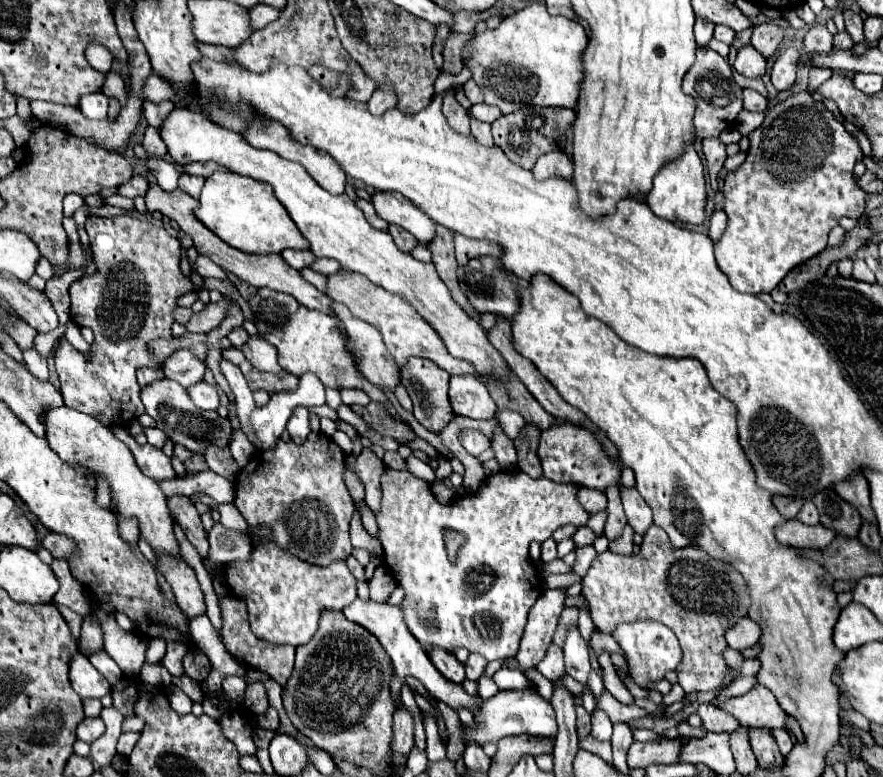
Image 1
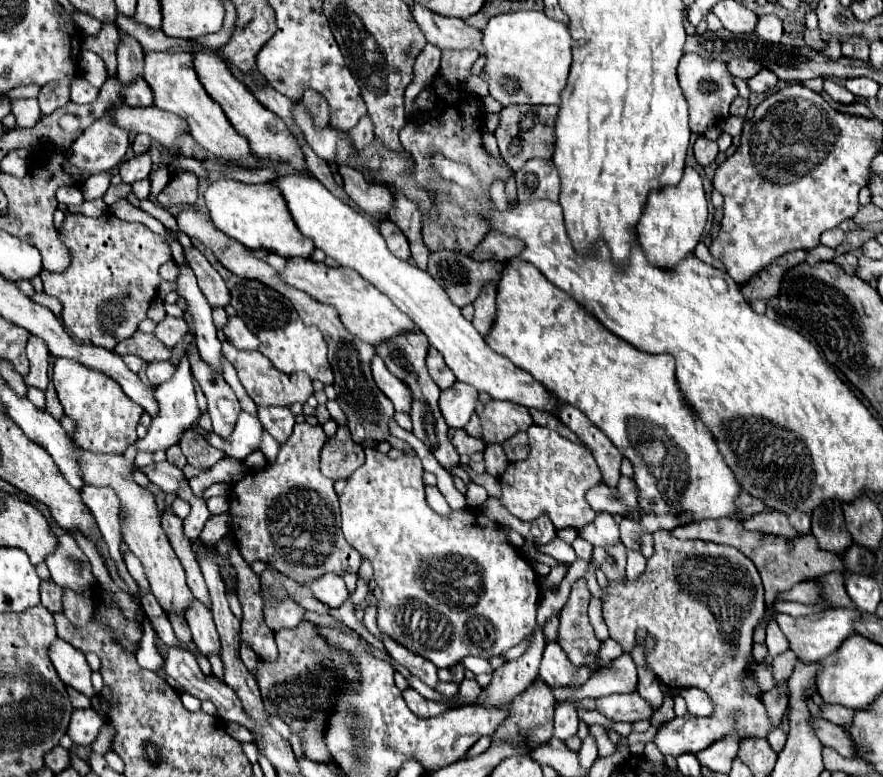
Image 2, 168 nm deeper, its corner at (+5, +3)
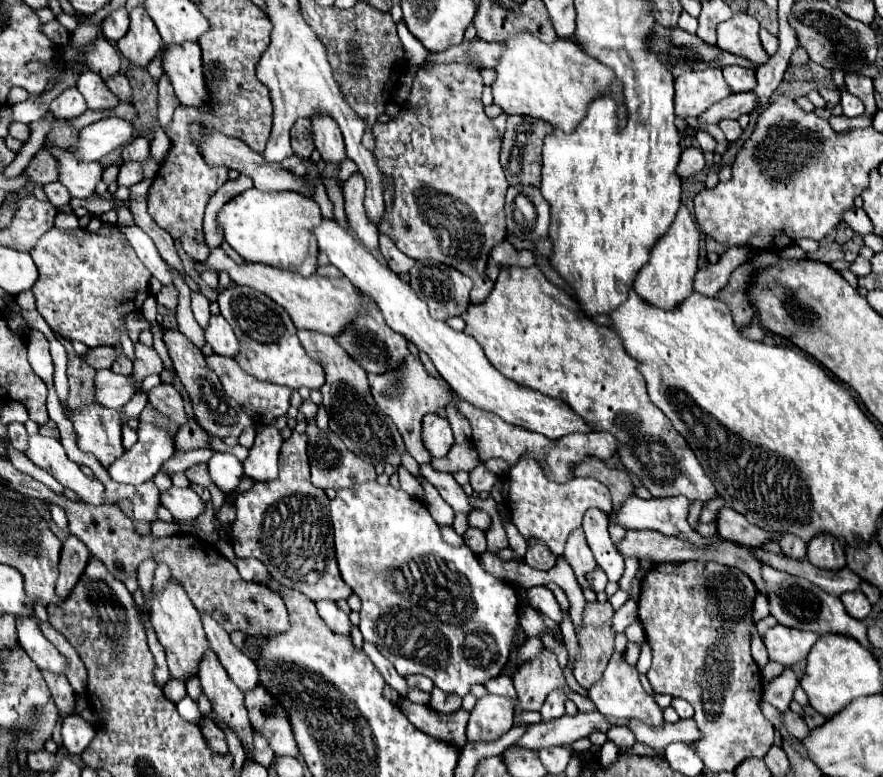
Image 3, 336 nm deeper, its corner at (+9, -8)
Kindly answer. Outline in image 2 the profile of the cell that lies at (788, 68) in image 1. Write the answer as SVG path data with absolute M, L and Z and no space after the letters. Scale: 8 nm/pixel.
M761 69L755 77L751 77L749 81L747 81L747 87L749 87L749 91L751 93L765 93L765 91L769 91L769 89L773 89L775 85L777 85L777 75L773 73L773 71L769 71L769 69Z

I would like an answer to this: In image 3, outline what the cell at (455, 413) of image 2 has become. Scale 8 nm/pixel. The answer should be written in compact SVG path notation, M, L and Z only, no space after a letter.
M427 414L427 416L423 418L421 436L423 436L425 448L429 450L429 454L431 454L433 458L445 456L445 454L449 452L451 444L455 442L449 420L447 420L447 418L441 418L439 414Z

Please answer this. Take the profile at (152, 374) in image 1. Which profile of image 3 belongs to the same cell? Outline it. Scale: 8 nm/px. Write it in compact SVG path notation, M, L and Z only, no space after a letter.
M121 354L115 362L113 362L113 368L111 368L115 374L125 374L125 376L129 376L131 372L133 372L133 362L125 356L125 354Z

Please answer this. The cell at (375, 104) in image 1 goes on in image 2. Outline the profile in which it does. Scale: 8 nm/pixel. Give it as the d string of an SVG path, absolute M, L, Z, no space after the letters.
M365 115L365 117L357 123L357 127L351 129L351 139L353 139L353 143L357 145L357 151L359 151L359 153L363 153L363 149L373 141L373 125L371 125L371 121L369 121L369 115Z

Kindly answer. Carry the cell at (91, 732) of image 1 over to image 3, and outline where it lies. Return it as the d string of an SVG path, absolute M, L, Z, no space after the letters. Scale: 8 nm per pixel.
M71 714L63 718L61 736L63 736L63 746L67 748L69 754L81 754L93 740L95 728L93 724L89 724L89 720L83 720L79 714Z

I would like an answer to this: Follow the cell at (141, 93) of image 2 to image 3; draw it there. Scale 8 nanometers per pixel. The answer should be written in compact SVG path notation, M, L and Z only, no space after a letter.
M117 74L117 76L113 76L113 80L109 78L107 80L107 86L109 86L109 90L121 100L121 102L131 102L131 98L133 98L133 94L131 94L131 84L129 84L129 80L123 76L123 74Z

